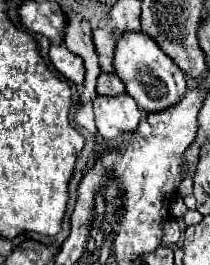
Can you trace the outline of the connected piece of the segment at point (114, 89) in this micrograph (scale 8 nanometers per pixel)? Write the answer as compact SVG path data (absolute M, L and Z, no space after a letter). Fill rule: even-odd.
M101 73L97 81L97 95L121 95L125 93L125 85L119 81L115 73Z

